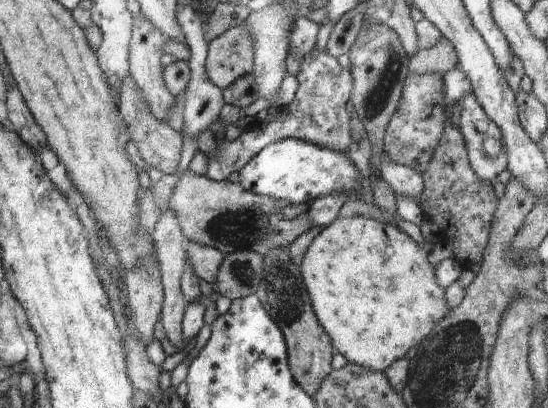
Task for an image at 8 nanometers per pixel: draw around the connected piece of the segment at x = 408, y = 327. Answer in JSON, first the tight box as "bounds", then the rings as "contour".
{"bounds":[300,216,453,372],"contour":[[[362,216],[347,217],[347,219],[338,218],[330,225],[326,225],[325,229],[313,239],[300,265],[301,278],[306,288],[309,289],[316,318],[319,319],[320,325],[329,333],[336,351],[343,355],[348,362],[355,363],[372,371],[385,372],[397,360],[405,357],[405,353],[411,347],[419,346],[419,343],[424,341],[425,337],[428,337],[429,333],[433,332],[436,325],[451,312],[453,301],[449,301],[449,293],[445,293],[446,290],[437,285],[435,268],[431,267],[431,263],[429,263],[429,253],[429,249],[425,249],[425,245],[421,245],[421,241],[417,241],[417,237],[409,237],[407,233],[401,231],[396,225],[385,222],[380,223],[375,219],[367,219],[367,217]]]}

